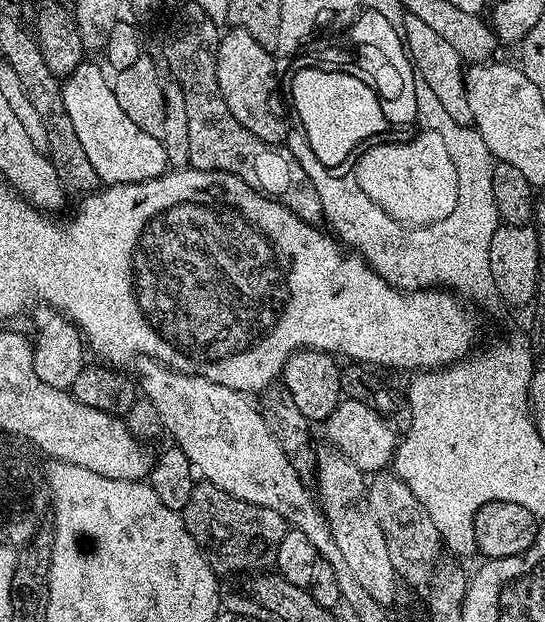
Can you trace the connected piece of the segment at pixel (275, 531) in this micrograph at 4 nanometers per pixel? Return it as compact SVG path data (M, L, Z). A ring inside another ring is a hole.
M197 482L180 514L191 538L205 553L205 559L222 577L236 572L261 574L276 565L279 542L283 542L287 523L275 510L240 500L208 482Z

